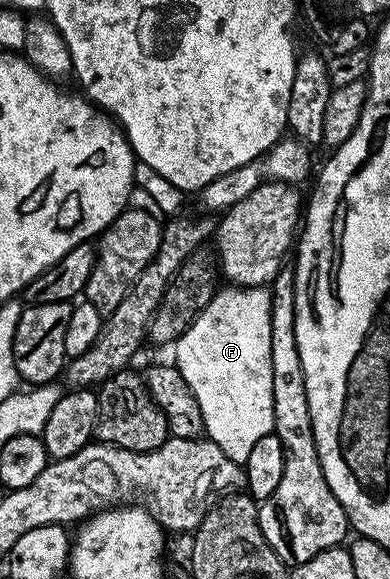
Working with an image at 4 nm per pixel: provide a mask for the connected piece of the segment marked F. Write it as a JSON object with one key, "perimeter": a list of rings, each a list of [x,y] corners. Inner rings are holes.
{"perimeter":[[[228,285],[217,290],[216,296],[210,301],[210,305],[206,305],[206,309],[202,309],[202,313],[198,313],[198,317],[190,325],[190,329],[186,329],[186,333],[182,333],[182,337],[176,340],[174,350],[176,350],[176,359],[174,366],[180,371],[182,377],[186,381],[186,385],[193,391],[194,397],[198,401],[198,409],[201,410],[202,421],[204,422],[203,434],[211,439],[214,445],[218,445],[218,449],[222,449],[225,460],[229,464],[243,465],[246,457],[250,457],[250,452],[254,450],[254,444],[262,441],[262,437],[273,434],[272,426],[274,425],[274,373],[270,365],[270,301],[272,300],[272,292],[267,286],[263,287],[237,287]]]}

